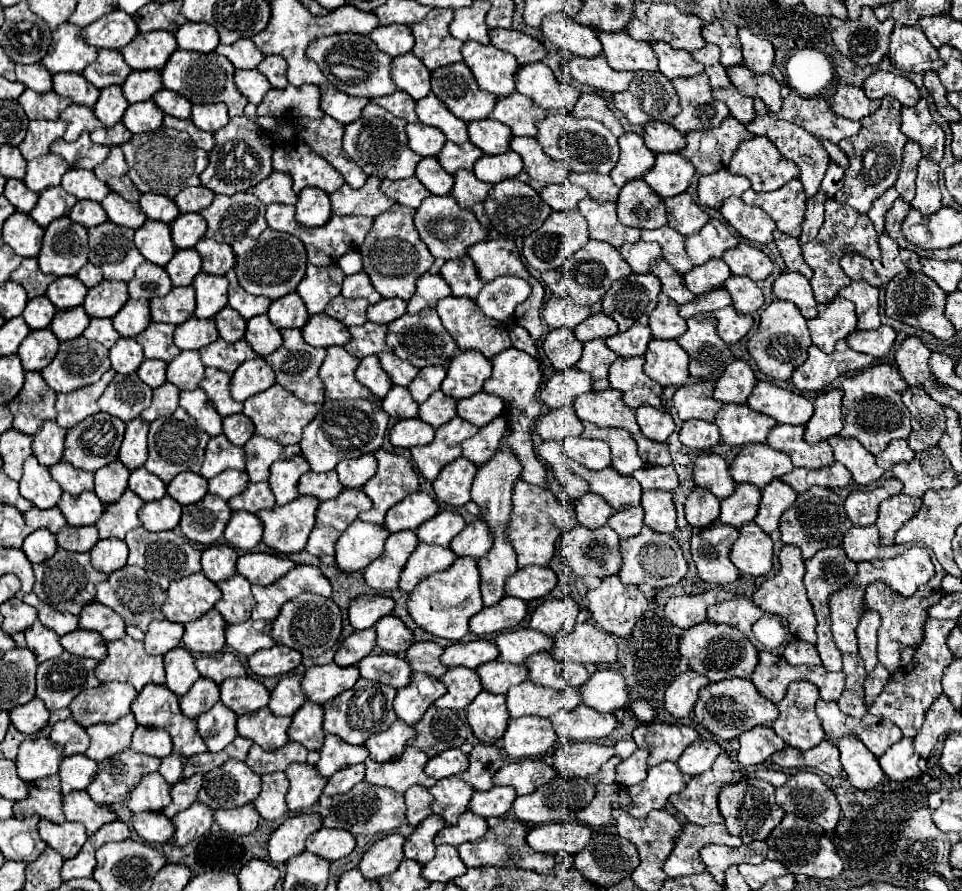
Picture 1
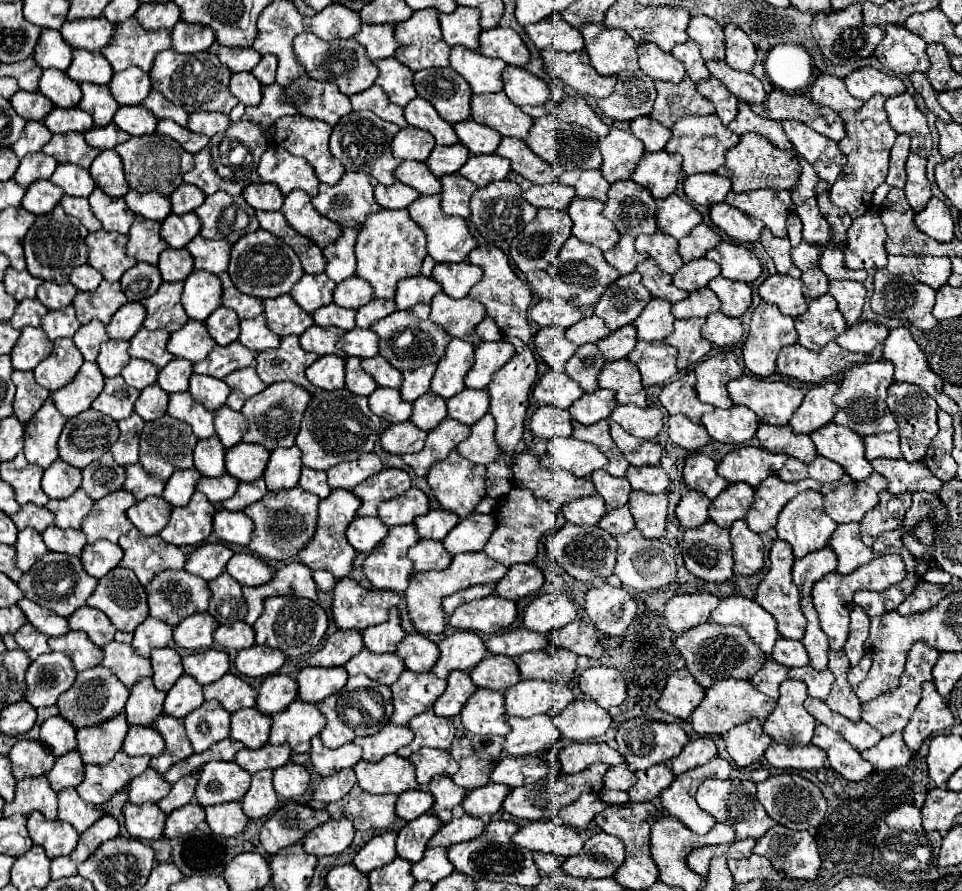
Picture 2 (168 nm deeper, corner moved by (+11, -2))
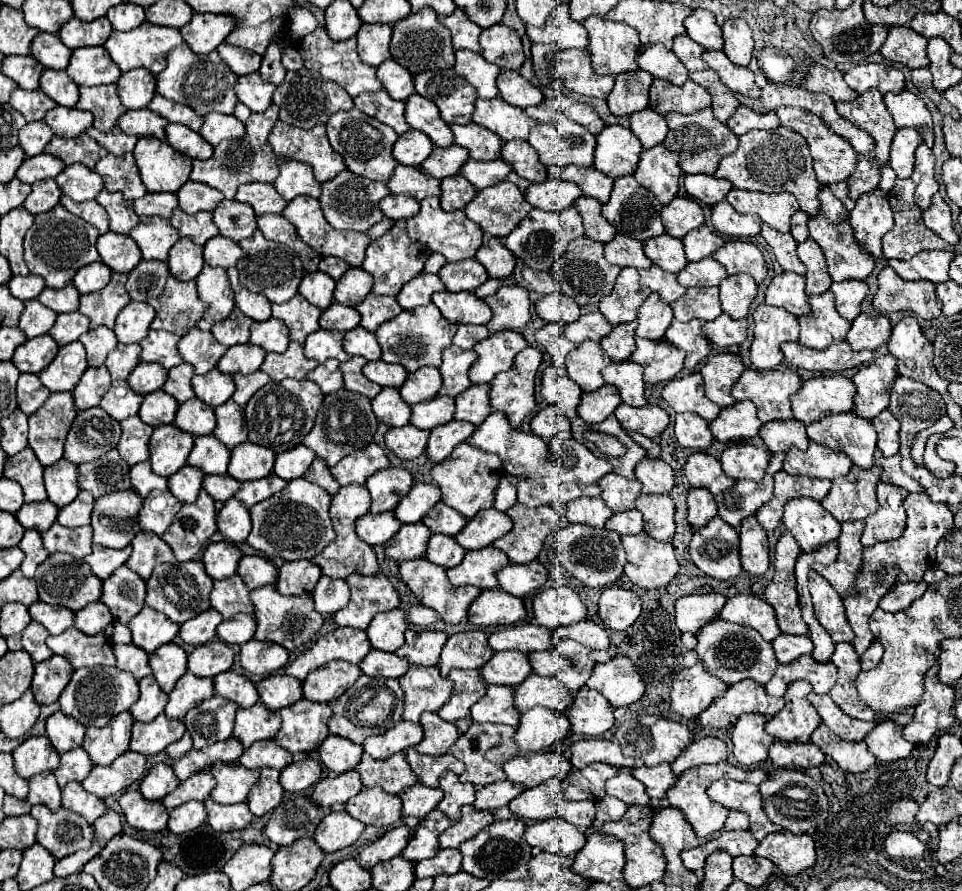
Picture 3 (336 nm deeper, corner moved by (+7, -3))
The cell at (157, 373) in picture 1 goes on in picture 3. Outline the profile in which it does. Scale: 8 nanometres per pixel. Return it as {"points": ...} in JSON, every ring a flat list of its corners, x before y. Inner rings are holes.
{"points":[[139,363,131,371,131,375,127,377,127,383,129,383,129,387,135,393,147,395,151,391,161,389,163,383,165,383,165,379,167,379,167,371,159,363]]}

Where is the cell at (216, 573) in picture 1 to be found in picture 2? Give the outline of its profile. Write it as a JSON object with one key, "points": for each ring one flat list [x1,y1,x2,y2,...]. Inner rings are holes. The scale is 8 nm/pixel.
{"points":[[221,542,203,544,187,558,185,570,205,580,213,580,225,570,225,564,229,562,231,556,233,556,233,550]]}

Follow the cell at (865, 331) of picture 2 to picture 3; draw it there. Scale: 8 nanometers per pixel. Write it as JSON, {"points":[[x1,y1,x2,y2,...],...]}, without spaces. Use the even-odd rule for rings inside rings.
{"points":[[861,313,853,323,847,333,847,343,851,345,853,351,875,351,881,345,885,345,891,337,891,323,885,315,871,317,867,313]]}

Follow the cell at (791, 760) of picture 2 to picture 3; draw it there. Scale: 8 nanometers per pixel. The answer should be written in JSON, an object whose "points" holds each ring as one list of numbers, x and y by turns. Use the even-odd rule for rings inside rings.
{"points":[[775,741,769,749,773,765,785,769,809,769,819,767,825,761,825,755,813,743,785,743]]}

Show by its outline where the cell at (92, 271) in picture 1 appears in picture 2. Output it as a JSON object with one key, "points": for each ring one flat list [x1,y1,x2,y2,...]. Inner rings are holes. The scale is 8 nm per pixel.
{"points":[[83,264,83,266,77,266,73,272,71,272,71,284,77,288,77,290,81,290,81,292,93,292,99,284,101,284,101,280,103,280,103,276,93,268,93,266,89,266,89,264]]}

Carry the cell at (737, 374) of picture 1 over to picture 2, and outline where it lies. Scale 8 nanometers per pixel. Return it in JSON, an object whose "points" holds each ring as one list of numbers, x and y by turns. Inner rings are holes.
{"points":[[723,350,695,366,697,374,697,398,715,408,731,408,733,402,727,396,727,382,741,378,743,370,737,362,737,356,731,350]]}

